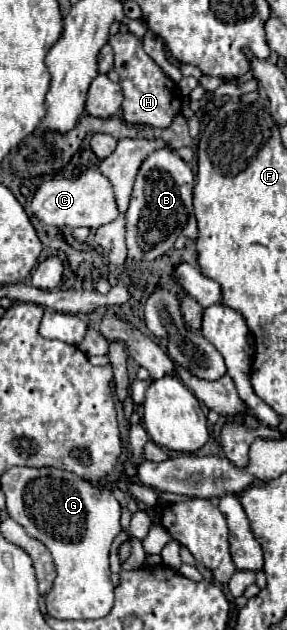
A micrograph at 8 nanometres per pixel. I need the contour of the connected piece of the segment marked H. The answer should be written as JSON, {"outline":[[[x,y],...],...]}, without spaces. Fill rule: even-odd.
{"outline":[[[130,32],[110,36],[110,46],[114,50],[114,70],[120,76],[120,86],[124,92],[122,112],[124,120],[130,124],[150,124],[158,128],[170,126],[172,118],[180,112],[182,96],[178,86],[162,72],[162,68],[144,52],[142,42],[136,40]]]}

